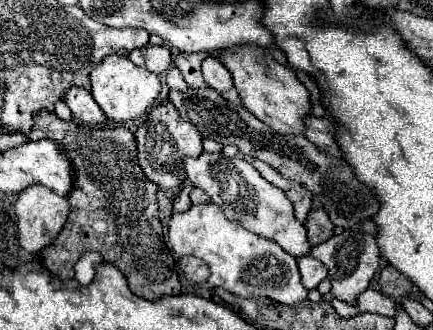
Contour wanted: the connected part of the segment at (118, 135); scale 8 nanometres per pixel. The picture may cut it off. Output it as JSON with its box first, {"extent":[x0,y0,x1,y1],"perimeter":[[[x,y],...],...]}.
{"extent":[24,111,182,299],"perimeter":[[[38,111],[34,115],[34,127],[30,133],[24,133],[28,139],[54,139],[56,145],[60,145],[62,151],[66,151],[66,157],[70,157],[70,163],[74,165],[74,189],[68,193],[68,221],[58,233],[58,237],[44,247],[38,253],[38,259],[46,269],[50,269],[60,279],[72,279],[74,277],[74,263],[80,259],[84,251],[98,251],[102,253],[106,263],[116,265],[130,285],[130,289],[144,297],[144,299],[160,299],[164,295],[178,295],[182,285],[178,281],[178,273],[174,269],[174,257],[168,251],[162,235],[162,225],[158,219],[158,201],[156,191],[158,187],[142,173],[142,167],[136,159],[136,137],[134,133],[124,125],[102,125],[102,127],[88,127],[78,125],[72,121],[60,119],[54,111]]]}

